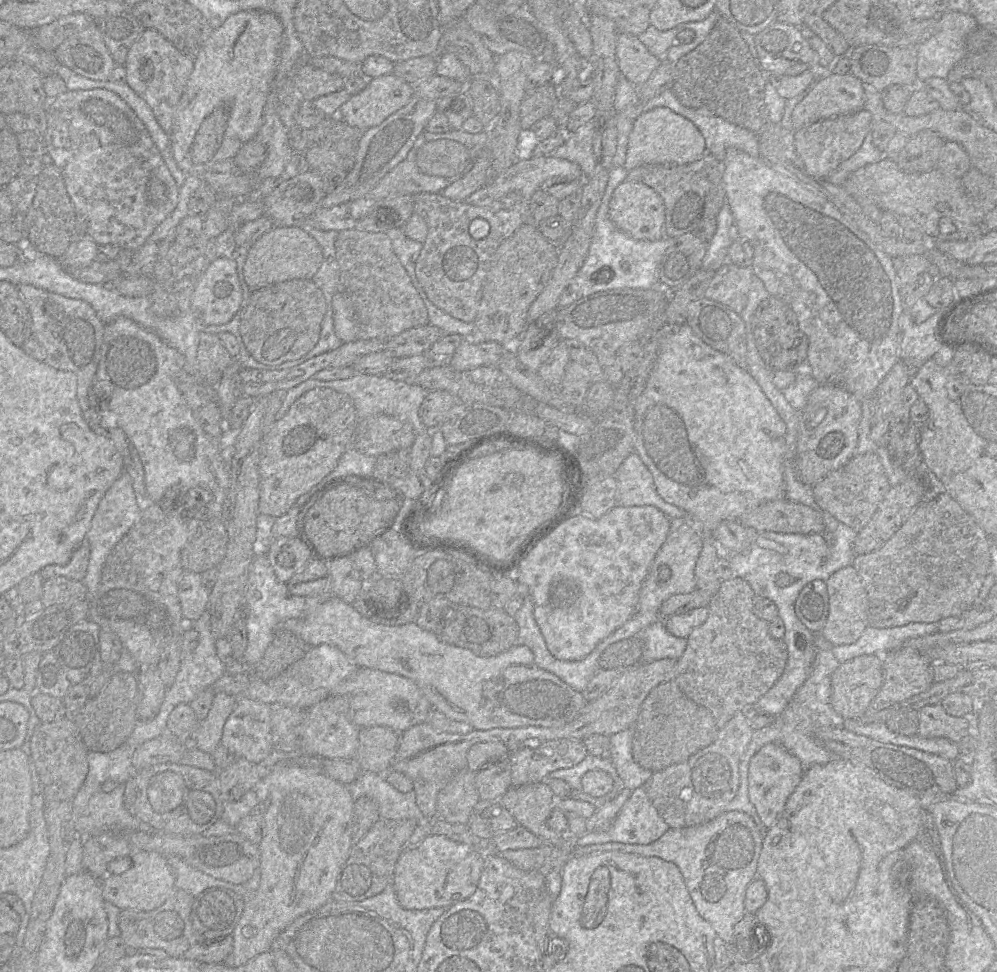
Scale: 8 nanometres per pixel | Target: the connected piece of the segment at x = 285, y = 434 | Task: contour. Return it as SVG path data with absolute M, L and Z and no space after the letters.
M314 388L298 398L262 438L258 512L274 518L285 515L301 495L309 492L335 469L341 456L352 445L357 423L358 417L352 399L332 388Z

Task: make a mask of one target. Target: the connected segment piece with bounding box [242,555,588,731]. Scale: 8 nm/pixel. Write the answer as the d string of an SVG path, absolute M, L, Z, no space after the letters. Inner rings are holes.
M256 555L250 565L244 611L248 641L242 659L249 665L254 666L262 659L276 630L286 629L311 647L321 644L337 647L357 667L393 673L412 680L426 696L433 710L442 712L451 720L469 724L473 730L558 728L572 722L588 703L582 693L572 689L553 673L539 668L532 651L525 645L516 644L496 656L479 657L468 649L441 641L436 634L420 628L415 622L401 625L375 623L331 591L313 597L292 595L286 583L276 578L267 555Z

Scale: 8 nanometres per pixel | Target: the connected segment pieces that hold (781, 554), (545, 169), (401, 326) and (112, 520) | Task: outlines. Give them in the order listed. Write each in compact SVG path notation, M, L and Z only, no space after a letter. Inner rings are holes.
M839 522L836 530L832 534L832 543L829 544L824 539L823 533L800 534L775 531L756 531L754 540L747 550L740 553L732 553L728 556L734 577L737 576L744 579L749 583L756 595L769 598L775 603L778 609L778 616L785 625L783 641L787 646L788 653L788 646L794 646L794 640L797 642L798 646L809 646L810 643L815 643L816 639L815 634L809 631L795 614L794 603L799 592L807 583L815 579L826 581L835 571L851 565L855 556L853 545L856 535L857 531L842 522ZM823 557L827 559L827 563L820 565L820 561Z
M548 156L533 157L524 161L516 161L497 178L471 194L465 202L491 210L515 210L521 214L525 224L535 224L532 221L530 200L547 179L558 176L584 179L581 168L569 160Z
M356 229L337 232L335 251L340 288L352 299L360 339L388 340L406 330L427 325L427 308L394 253L387 233Z
M123 471L101 499L92 518L86 539L90 543L90 559L83 583L87 587L89 596L99 589L102 571L109 554L123 536L138 522L143 502L140 501L133 489L131 476Z

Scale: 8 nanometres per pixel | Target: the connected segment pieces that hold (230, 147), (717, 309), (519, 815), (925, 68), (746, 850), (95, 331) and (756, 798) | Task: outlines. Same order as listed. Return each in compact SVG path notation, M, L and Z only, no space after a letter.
M261 10L240 11L212 31L194 58L194 69L178 104L169 134L174 159L186 175L202 179L211 166L223 160L232 160L246 142L258 136L279 61L282 34L283 26L279 18Z
M703 297L689 304L686 324L705 344L728 355L738 366L746 369L746 328L739 314L719 302Z
M546 782L511 787L498 802L508 810L518 825L534 834L542 844L555 847L562 843L562 834L556 833L547 824L548 816L555 808L556 798Z
M945 11L938 15L937 32L915 47L916 75L918 82L924 82L929 78L937 77L946 79L950 70L965 55L965 40L978 24L971 15L955 11Z
M723 812L713 820L697 826L668 829L660 838L648 845L605 843L575 846L571 857L616 851L657 857L674 863L683 876L700 916L711 924L718 937L726 943L732 943L734 926L746 913L744 907L746 888L757 878L757 862L762 849L764 831L761 831L753 818L744 812Z
M29 284L18 285L31 317L31 337L45 349L44 362L49 366L73 372L77 377L77 400L82 415L89 427L97 434L112 441L118 452L123 454L129 440L118 426L101 427L100 402L91 397L90 388L94 386L101 355L105 323L102 322L89 303L80 299L68 298Z
M776 743L765 744L752 756L749 763L748 795L765 829L776 823L803 772L800 760Z

